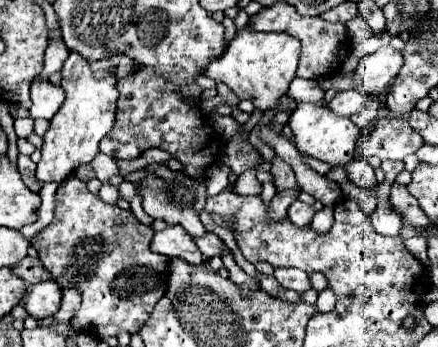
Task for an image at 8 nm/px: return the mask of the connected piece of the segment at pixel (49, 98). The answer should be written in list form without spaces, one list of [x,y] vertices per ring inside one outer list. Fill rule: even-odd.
[[[33,80],[31,82],[31,118],[37,120],[37,118],[45,118],[45,120],[51,120],[61,104],[65,100],[65,94],[61,90],[61,86],[53,86],[49,80]]]

